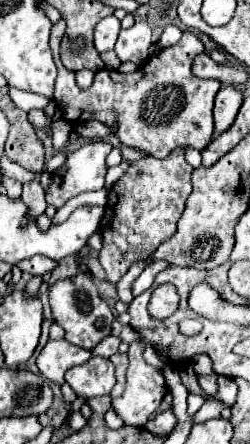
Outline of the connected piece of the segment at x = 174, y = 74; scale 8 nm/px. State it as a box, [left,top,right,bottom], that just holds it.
[51,18,221,158]

